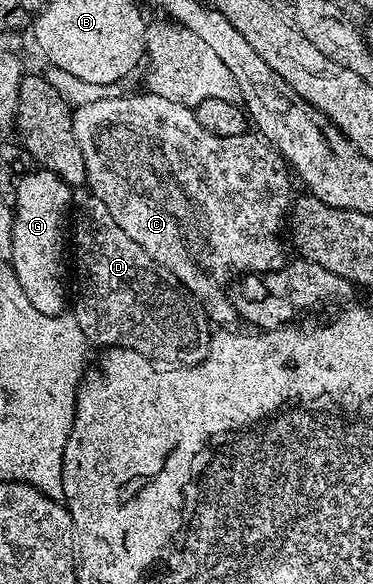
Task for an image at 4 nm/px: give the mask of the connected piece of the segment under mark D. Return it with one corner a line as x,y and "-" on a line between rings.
85,192
85,195
80,198
81,195
76,199
71,210
71,266
72,269
73,266
77,269
77,299
74,302
72,299
71,313
73,319
79,324
79,328
85,333
86,338
94,347
122,346
123,348
131,348
135,352
144,354
150,360
156,360
158,363
160,363
159,361
173,362
169,364
180,364
182,367
188,368
197,362
201,362
209,351
209,339
211,337
211,329
209,330
211,319
206,314
205,307
197,301
197,297
171,271
163,268
151,256
147,256
147,252
143,252
143,248
139,248
139,244
135,244
135,240
131,240
131,236
127,236
127,232
123,232
123,228
119,228
119,224
115,224
115,216
111,216
111,212
107,212
107,204
103,204
103,200
99,200
91,192

